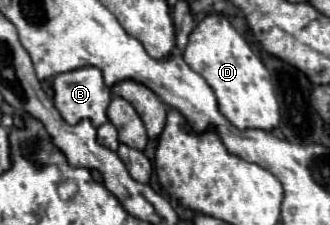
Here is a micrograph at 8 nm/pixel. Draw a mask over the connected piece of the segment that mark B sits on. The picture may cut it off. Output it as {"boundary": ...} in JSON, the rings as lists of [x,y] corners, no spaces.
{"boundary":[[[82,67],[70,73],[62,73],[56,75],[52,79],[52,89],[54,89],[54,107],[58,109],[58,113],[64,117],[64,121],[68,121],[70,125],[88,119],[94,127],[100,127],[108,121],[106,117],[106,109],[110,105],[112,99],[112,91],[110,87],[104,83],[102,79],[102,71],[98,71],[98,67]]]}

